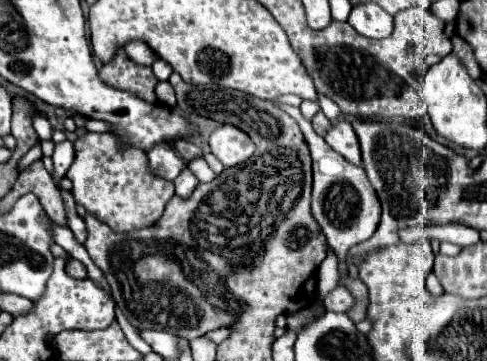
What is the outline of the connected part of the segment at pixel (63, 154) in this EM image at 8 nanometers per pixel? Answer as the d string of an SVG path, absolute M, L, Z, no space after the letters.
M65 140L61 144L55 144L55 152L53 152L53 164L55 164L55 172L53 178L59 184L59 178L65 176L65 172L69 170L71 162L75 158L75 146L71 140Z

